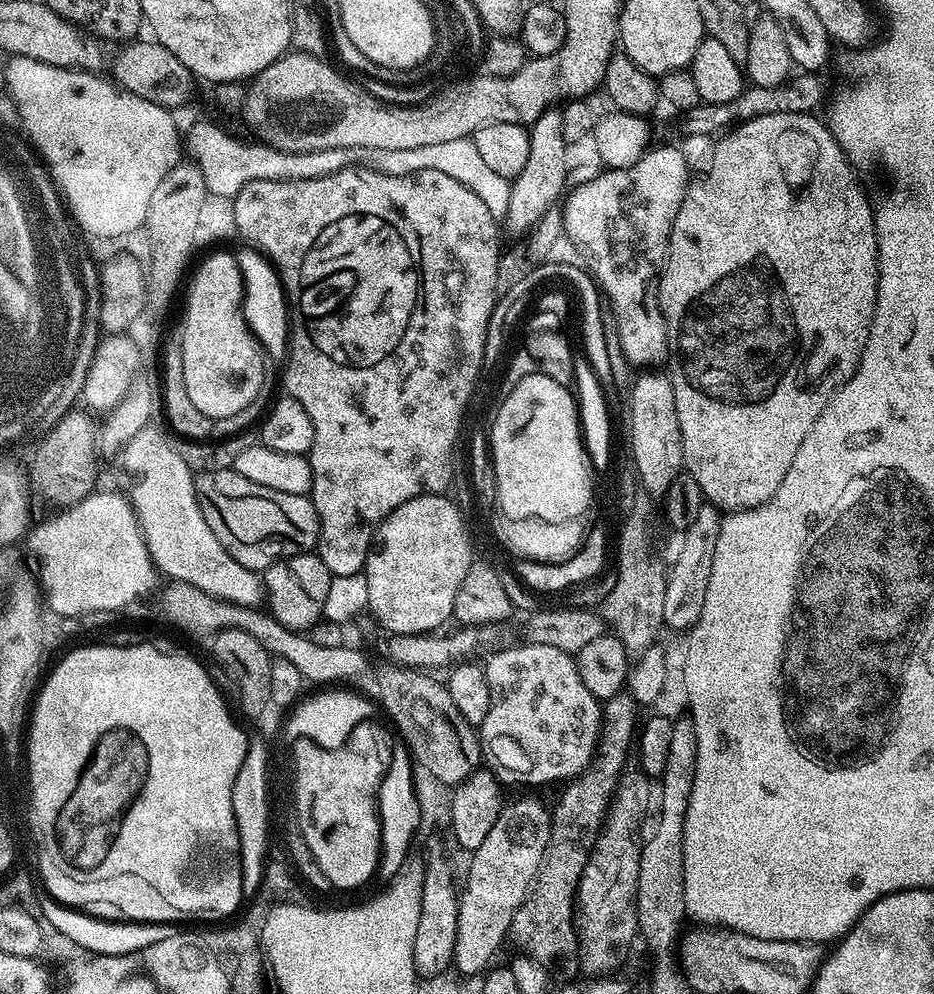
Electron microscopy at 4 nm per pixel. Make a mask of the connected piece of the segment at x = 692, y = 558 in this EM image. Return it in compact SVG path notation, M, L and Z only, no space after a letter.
M704 503L702 510L698 510L698 515L694 517L694 522L686 526L679 537L680 549L676 552L676 561L667 569L664 622L669 629L673 628L681 634L691 630L702 614L702 602L706 602L706 586L710 582L710 566L714 562L714 549L718 546L721 519L721 509L714 504Z

